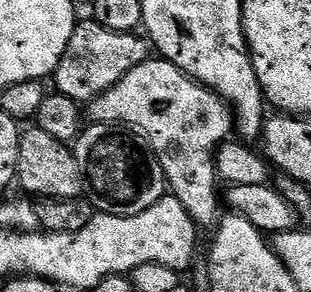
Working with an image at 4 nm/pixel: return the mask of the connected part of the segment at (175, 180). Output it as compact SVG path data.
M162 57L147 59L137 69L125 73L113 89L101 93L101 97L92 99L86 104L85 115L91 123L109 123L134 129L153 149L153 153L161 161L161 169L167 178L170 194L181 205L189 217L193 217L196 227L214 228L221 218L221 180L216 163L219 147L228 142L233 135L233 111L216 91L210 91L206 85L190 79L177 65Z

